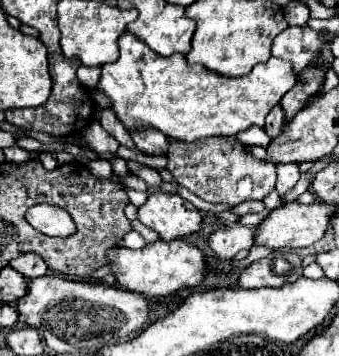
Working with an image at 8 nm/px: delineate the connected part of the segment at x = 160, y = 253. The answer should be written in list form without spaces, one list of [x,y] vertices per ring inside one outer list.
[[[157,240],[153,244],[147,244],[141,250],[131,250],[125,246],[111,248],[107,252],[107,260],[109,260],[111,274],[119,280],[121,288],[147,294],[149,298],[167,296],[177,292],[179,288],[193,288],[201,284],[207,272],[203,254],[195,246],[189,246],[185,240],[171,240],[171,242]]]

